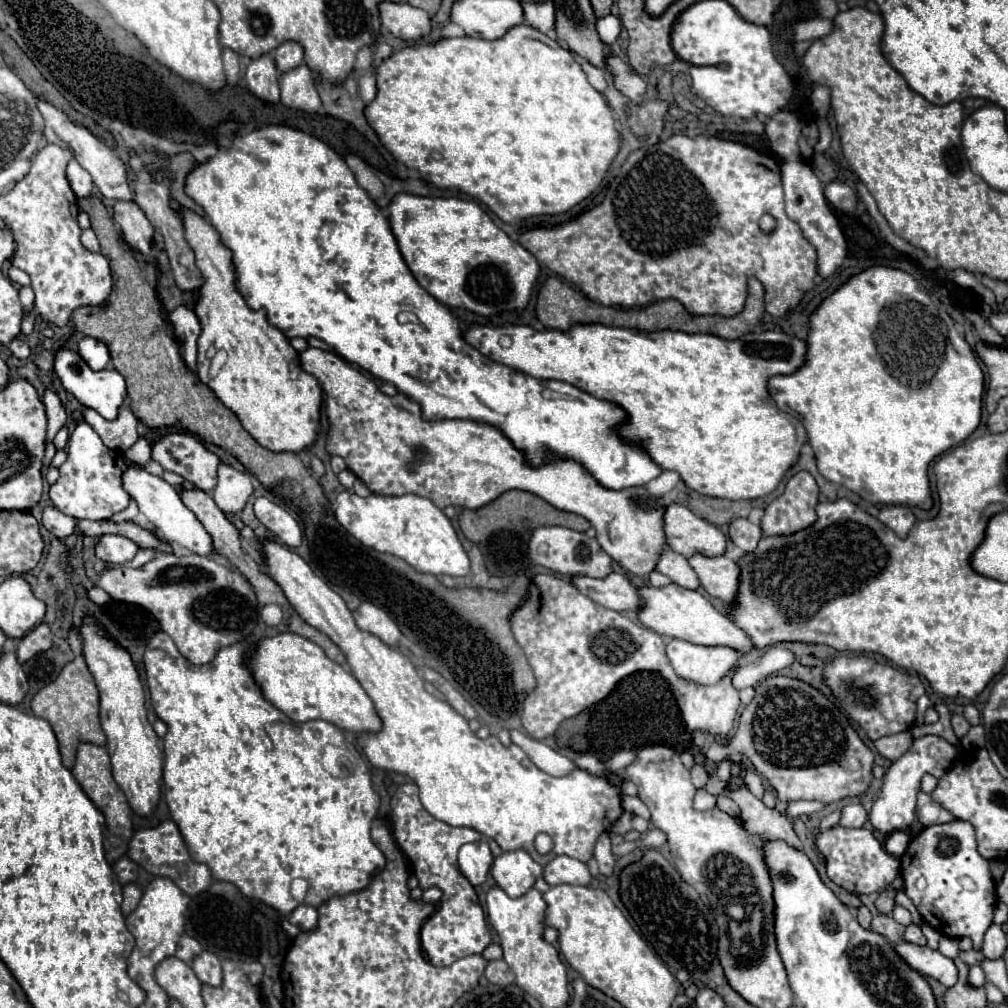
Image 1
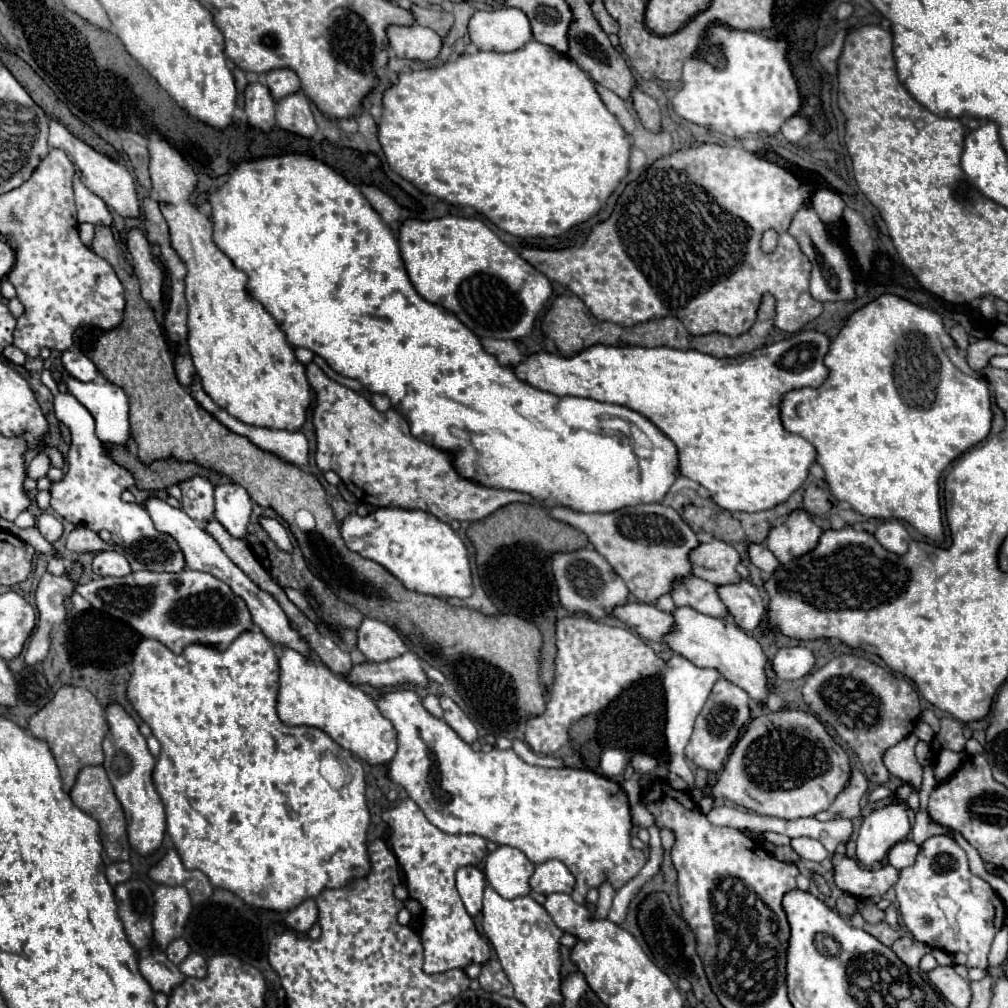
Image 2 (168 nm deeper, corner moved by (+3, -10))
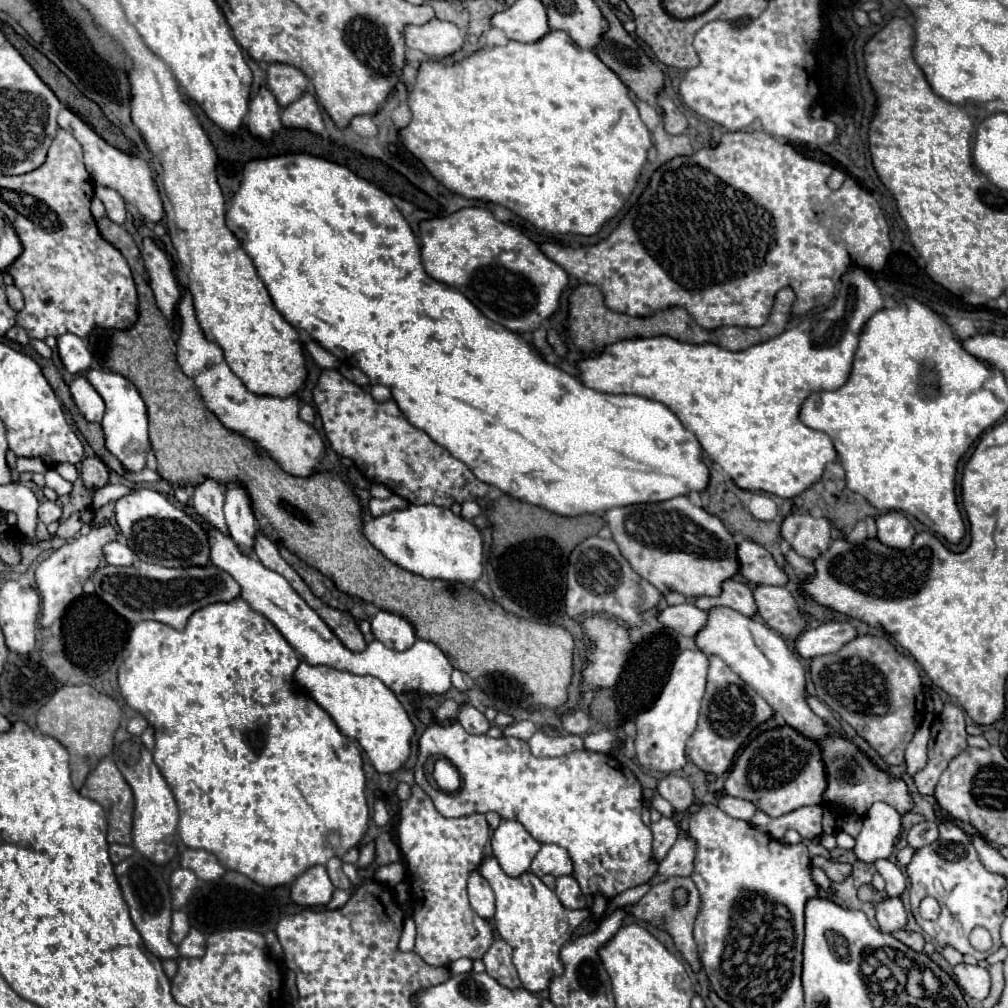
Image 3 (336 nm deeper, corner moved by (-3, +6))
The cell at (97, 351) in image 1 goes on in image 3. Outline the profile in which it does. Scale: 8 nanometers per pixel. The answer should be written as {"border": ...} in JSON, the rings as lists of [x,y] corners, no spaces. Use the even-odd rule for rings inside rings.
{"border":[[[64,334],[58,338],[58,354],[60,354],[64,368],[70,374],[80,374],[90,368],[92,354],[86,348],[84,340],[78,338],[76,334]]]}

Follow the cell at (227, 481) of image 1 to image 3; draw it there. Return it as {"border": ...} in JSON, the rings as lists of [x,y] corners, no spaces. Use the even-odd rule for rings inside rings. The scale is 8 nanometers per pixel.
{"border":[[[232,482],[226,484],[226,502],[224,502],[224,514],[230,528],[230,536],[236,542],[236,546],[244,554],[254,552],[254,538],[258,534],[258,522],[252,514],[250,498],[242,484]]]}

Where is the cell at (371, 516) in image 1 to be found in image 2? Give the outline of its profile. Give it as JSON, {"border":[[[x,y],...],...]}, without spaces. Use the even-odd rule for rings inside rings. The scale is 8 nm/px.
{"border":[[[376,508],[366,516],[348,514],[342,520],[340,532],[350,550],[382,564],[410,590],[446,598],[468,598],[472,594],[472,576],[464,542],[446,522],[428,512]]]}

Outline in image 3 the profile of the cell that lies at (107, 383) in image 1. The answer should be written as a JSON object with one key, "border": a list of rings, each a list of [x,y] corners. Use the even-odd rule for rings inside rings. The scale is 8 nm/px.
{"border":[[[90,370],[86,378],[106,402],[106,414],[102,418],[106,448],[112,452],[114,458],[120,460],[126,472],[140,472],[142,468],[146,468],[146,454],[150,452],[150,440],[148,440],[146,404],[140,398],[136,386],[120,374],[102,372],[102,370]]]}

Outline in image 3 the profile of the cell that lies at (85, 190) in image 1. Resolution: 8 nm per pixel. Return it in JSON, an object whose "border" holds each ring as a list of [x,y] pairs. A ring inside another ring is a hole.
{"border":[[[96,186],[96,196],[104,202],[106,206],[106,216],[116,222],[116,224],[124,224],[124,218],[126,218],[126,206],[124,206],[124,200],[118,192],[110,190],[110,188],[104,188],[104,186]]]}

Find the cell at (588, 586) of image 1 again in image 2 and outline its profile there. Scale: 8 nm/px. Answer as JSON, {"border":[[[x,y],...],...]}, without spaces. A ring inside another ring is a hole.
{"border":[[[624,602],[610,610],[610,616],[626,622],[626,626],[650,642],[662,642],[662,636],[672,626],[672,616],[668,612],[658,610],[654,604],[644,602]]]}

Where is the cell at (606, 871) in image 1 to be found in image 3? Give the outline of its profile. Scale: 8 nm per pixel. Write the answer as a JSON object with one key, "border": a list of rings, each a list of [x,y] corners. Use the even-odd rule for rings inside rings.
{"border":[[[484,858],[480,864],[480,874],[486,878],[490,888],[496,894],[496,914],[494,914],[494,924],[500,936],[512,946],[514,956],[512,962],[518,970],[520,982],[526,990],[530,992],[540,992],[546,990],[550,980],[554,976],[560,976],[564,972],[564,966],[558,958],[560,948],[570,940],[574,928],[590,914],[586,908],[584,910],[568,910],[560,904],[558,896],[546,888],[546,884],[534,876],[532,872],[524,872],[520,876],[508,876],[498,860]]]}

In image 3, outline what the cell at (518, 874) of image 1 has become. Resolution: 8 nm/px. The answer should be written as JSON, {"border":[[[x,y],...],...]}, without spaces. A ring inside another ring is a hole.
{"border":[[[502,820],[492,834],[492,850],[508,876],[520,876],[530,870],[540,842],[518,820]]]}

